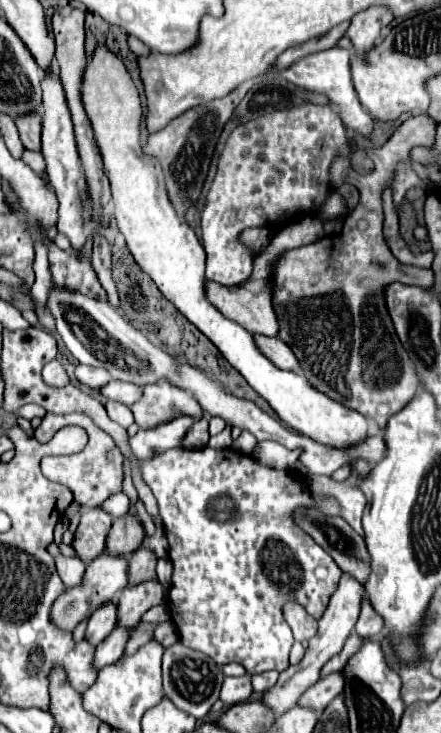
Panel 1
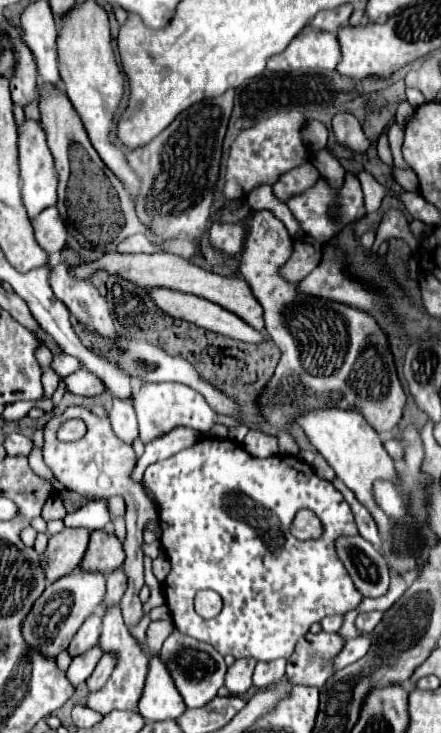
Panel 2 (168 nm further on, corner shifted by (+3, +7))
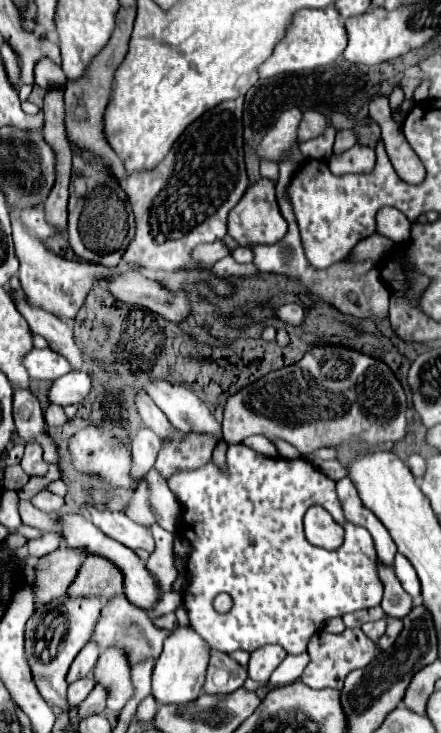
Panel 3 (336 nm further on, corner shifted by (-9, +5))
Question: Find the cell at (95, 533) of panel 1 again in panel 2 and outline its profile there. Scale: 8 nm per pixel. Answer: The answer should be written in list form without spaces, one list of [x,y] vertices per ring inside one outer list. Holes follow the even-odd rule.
[[[64,528],[62,532],[50,536],[44,560],[48,564],[48,582],[66,576],[80,566],[90,540],[88,528]]]

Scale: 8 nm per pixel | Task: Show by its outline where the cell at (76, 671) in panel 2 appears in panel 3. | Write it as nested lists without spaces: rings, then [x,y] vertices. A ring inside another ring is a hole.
[[[92,676],[88,678],[82,678],[80,682],[74,682],[68,686],[68,710],[80,706],[80,702],[92,692],[94,688],[94,682],[92,682]]]

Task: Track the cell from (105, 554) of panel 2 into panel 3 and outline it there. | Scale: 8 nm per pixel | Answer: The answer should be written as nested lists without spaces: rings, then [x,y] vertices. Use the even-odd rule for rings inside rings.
[[[86,556],[82,562],[76,580],[68,588],[70,598],[96,596],[96,598],[114,598],[122,594],[122,574],[112,566],[112,562],[96,556]]]

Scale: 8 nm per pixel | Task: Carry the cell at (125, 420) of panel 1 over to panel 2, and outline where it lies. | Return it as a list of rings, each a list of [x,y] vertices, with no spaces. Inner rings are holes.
[[[114,398],[114,404],[110,408],[110,424],[116,436],[128,444],[138,436],[138,424],[136,424],[136,412],[132,412],[132,404],[128,400]]]

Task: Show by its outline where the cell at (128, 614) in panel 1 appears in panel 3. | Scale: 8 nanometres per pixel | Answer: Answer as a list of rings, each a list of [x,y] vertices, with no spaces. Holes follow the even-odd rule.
[[[104,650],[94,666],[94,682],[104,686],[108,692],[108,708],[122,710],[124,704],[132,698],[130,668],[124,660],[122,650]]]

